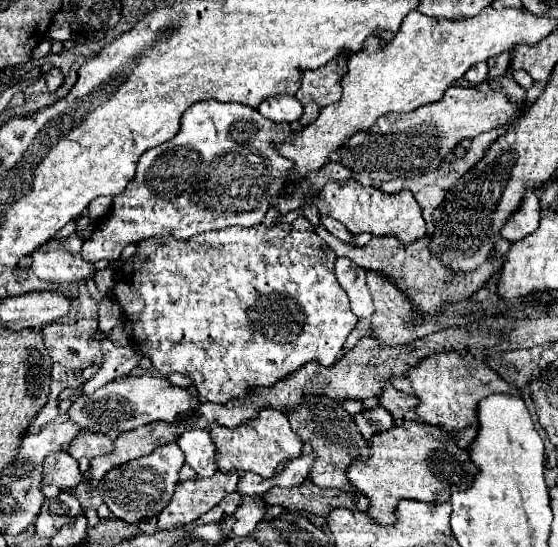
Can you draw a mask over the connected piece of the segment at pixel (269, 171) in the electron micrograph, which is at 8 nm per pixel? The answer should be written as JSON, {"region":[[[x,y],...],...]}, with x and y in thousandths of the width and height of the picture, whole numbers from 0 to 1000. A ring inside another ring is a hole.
{"region":[[[367,183],[346,190],[324,219],[324,238],[314,252],[263,274],[246,300],[242,325],[228,344],[203,362],[195,399],[174,410],[163,439],[149,442],[149,472],[156,479],[213,475],[217,457],[231,446],[246,446],[263,435],[314,431],[332,439],[375,420],[396,420],[403,413],[461,413],[471,406],[475,388],[489,362],[496,362],[511,336],[511,318],[525,300],[500,300],[504,285],[496,271],[522,249],[514,223],[482,223],[457,197],[439,190],[400,190],[392,183]]]}

